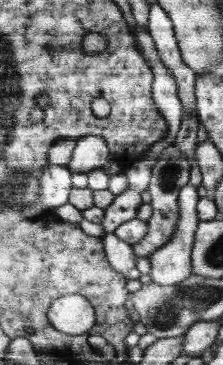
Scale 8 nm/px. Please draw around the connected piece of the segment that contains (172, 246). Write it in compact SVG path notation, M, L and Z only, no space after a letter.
M187 184L180 193L181 205L181 223L177 226L177 233L173 239L166 243L164 247L158 248L153 255L150 255L151 263L150 275L151 281L156 285L180 285L182 281L189 280L194 275L192 262L192 249L196 237L197 226L201 223L197 214L197 205L201 201L198 196L196 186Z

